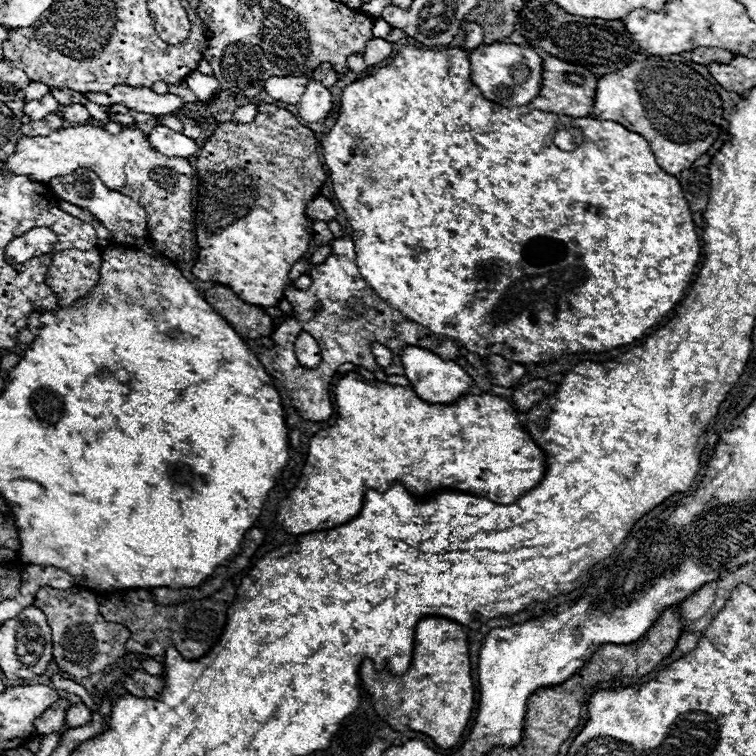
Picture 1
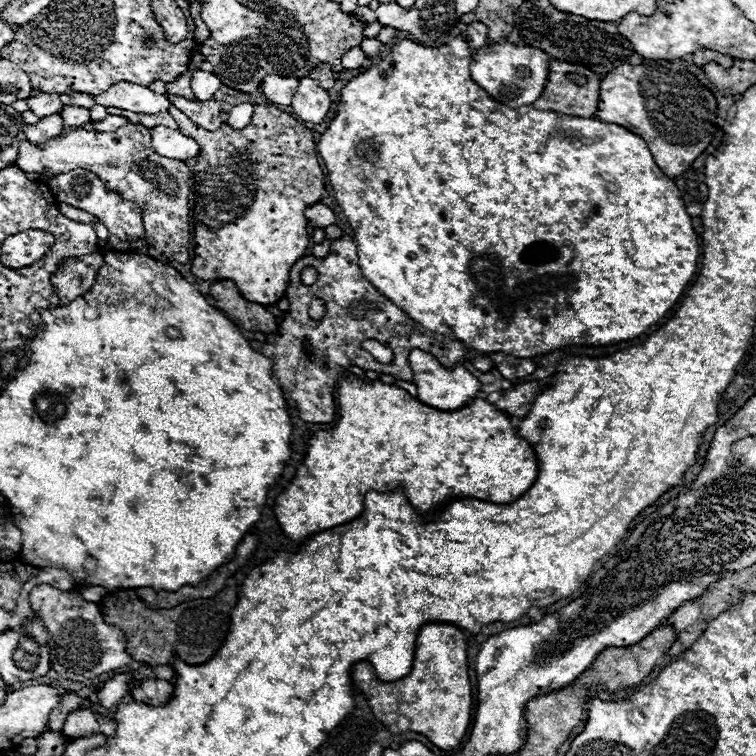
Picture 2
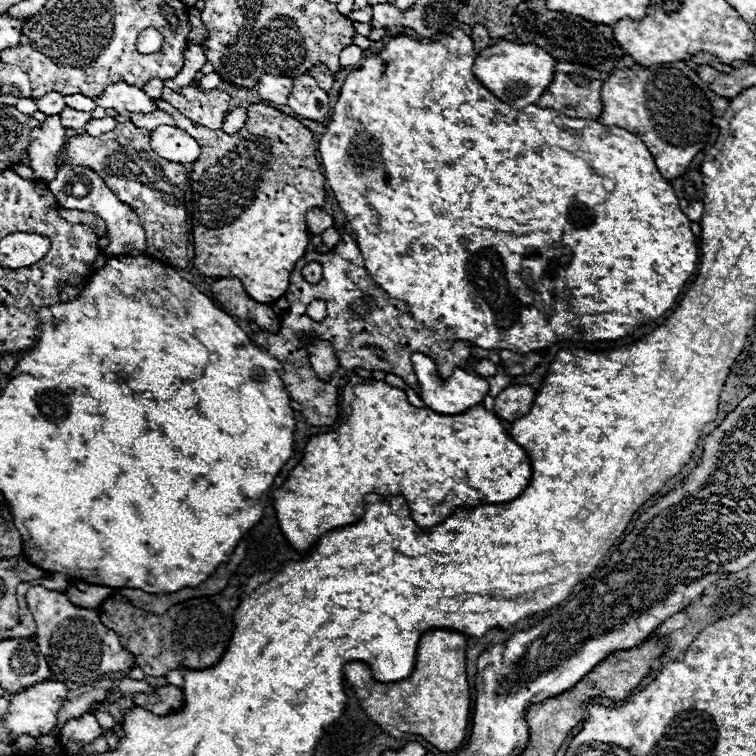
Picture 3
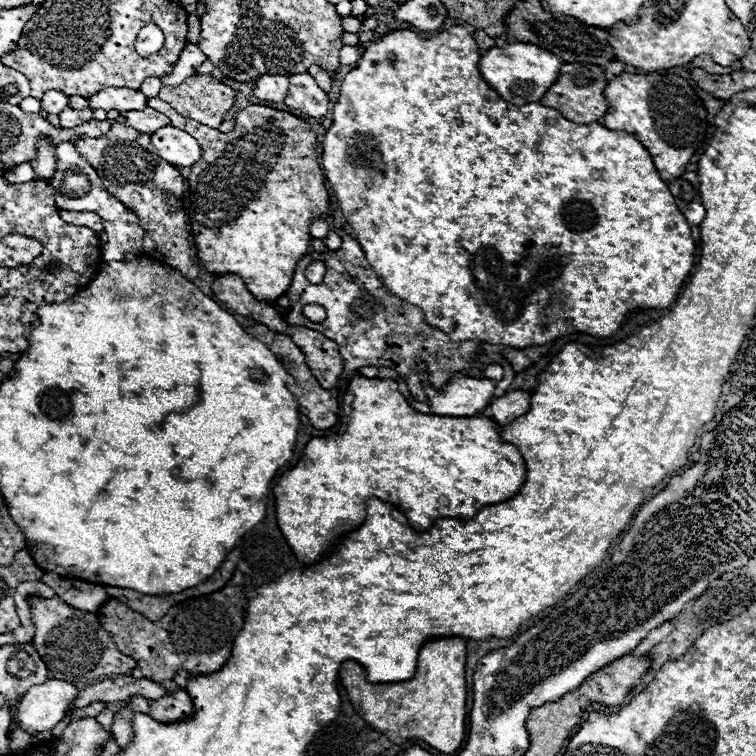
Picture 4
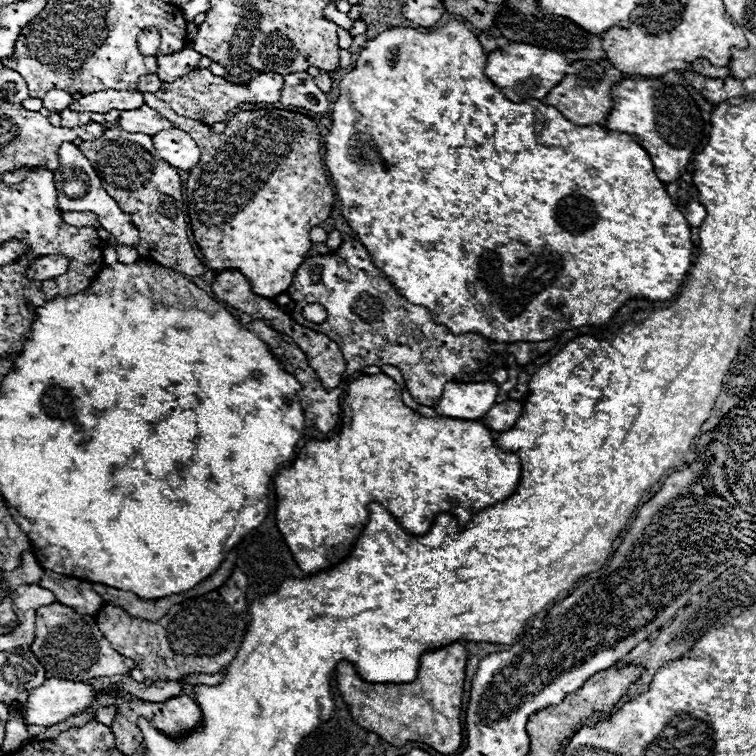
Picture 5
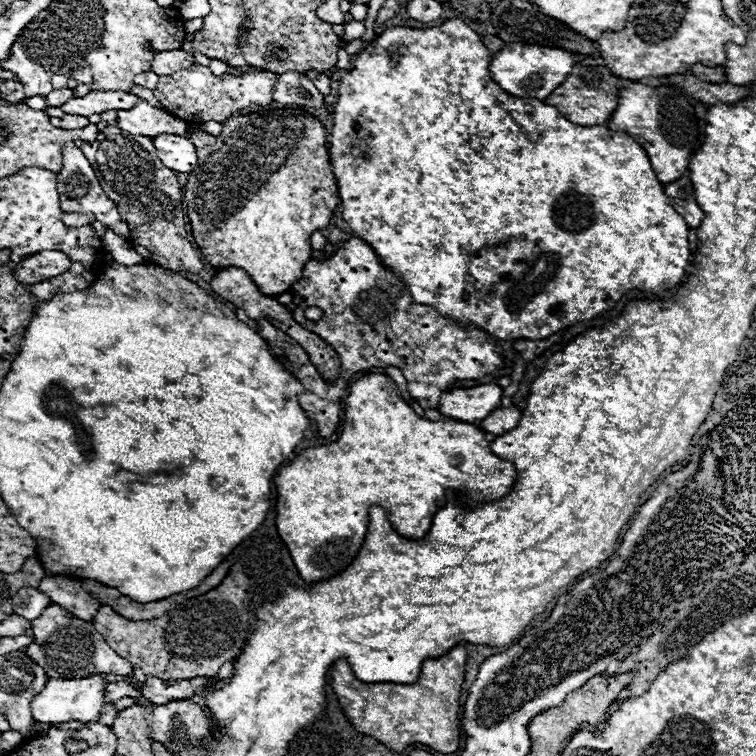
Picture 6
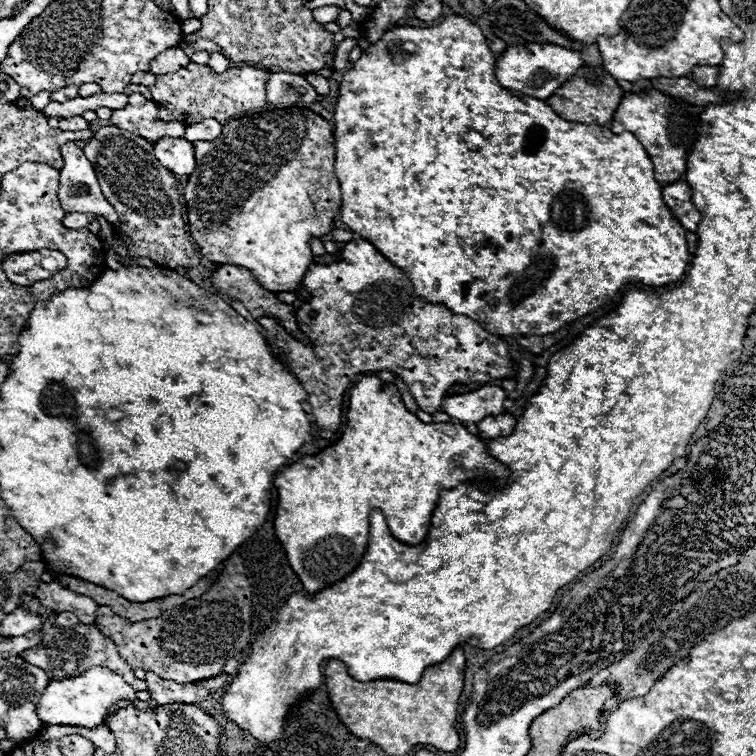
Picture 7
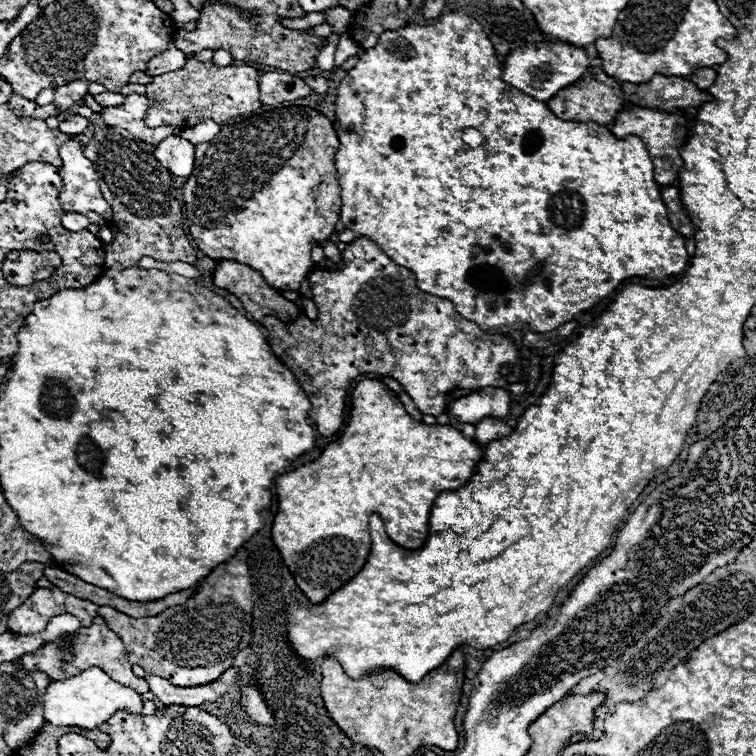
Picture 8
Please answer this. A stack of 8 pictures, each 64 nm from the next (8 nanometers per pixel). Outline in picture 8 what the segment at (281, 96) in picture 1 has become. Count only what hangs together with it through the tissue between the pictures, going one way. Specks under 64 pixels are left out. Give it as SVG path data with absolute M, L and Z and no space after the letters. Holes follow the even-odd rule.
M188 56L184 68L176 70L176 72L168 72L164 76L154 76L150 84L146 84L146 96L148 100L152 100L152 104L148 106L148 116L144 118L148 126L156 128L156 126L174 126L174 128L192 128L204 120L214 120L216 124L224 124L230 118L248 114L248 112L256 112L262 104L260 104L260 92L258 92L258 70L252 66L214 66L212 62L198 62L194 60L194 56Z

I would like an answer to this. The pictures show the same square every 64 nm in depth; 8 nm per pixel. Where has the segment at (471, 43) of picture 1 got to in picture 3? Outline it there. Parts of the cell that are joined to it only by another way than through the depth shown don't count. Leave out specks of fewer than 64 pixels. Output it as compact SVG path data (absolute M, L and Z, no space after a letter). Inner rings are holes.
M472 26L472 34L470 34L470 38L474 40L474 46L476 46L478 52L494 44L494 40L490 38L490 34L488 34L488 30L486 30L484 26Z

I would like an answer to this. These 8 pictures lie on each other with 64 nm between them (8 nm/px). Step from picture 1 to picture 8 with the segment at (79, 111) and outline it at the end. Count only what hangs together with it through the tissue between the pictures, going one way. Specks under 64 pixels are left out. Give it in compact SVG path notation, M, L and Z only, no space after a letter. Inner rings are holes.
M70 116L68 120L60 122L58 130L64 134L84 134L88 128L88 120L82 116Z

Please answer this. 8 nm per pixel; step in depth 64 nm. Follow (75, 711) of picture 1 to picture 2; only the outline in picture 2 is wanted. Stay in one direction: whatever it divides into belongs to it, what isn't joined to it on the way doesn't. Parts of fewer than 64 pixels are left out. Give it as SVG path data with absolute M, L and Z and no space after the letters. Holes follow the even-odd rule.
M82 708L82 710L76 710L72 712L72 716L66 718L66 724L62 728L62 734L72 742L72 740L78 740L78 738L88 738L88 736L94 736L98 734L100 728L98 728L98 720L96 716Z

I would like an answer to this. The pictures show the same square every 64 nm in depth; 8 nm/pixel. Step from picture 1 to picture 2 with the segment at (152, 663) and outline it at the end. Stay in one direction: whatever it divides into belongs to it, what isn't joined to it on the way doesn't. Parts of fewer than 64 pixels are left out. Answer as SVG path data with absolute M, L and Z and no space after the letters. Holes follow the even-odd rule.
M170 665L155 666L152 667L151 669L158 679L164 679L171 683L174 683L177 680L177 676Z

